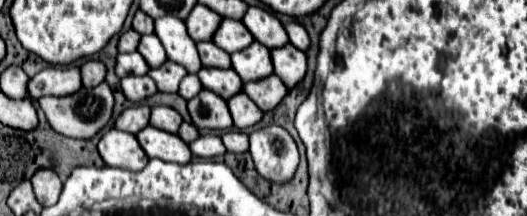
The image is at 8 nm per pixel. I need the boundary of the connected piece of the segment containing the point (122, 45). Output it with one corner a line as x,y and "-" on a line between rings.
134,29
122,33
118,39
118,51
120,53
132,53
132,51
136,51
138,41
140,41
140,33
136,33

